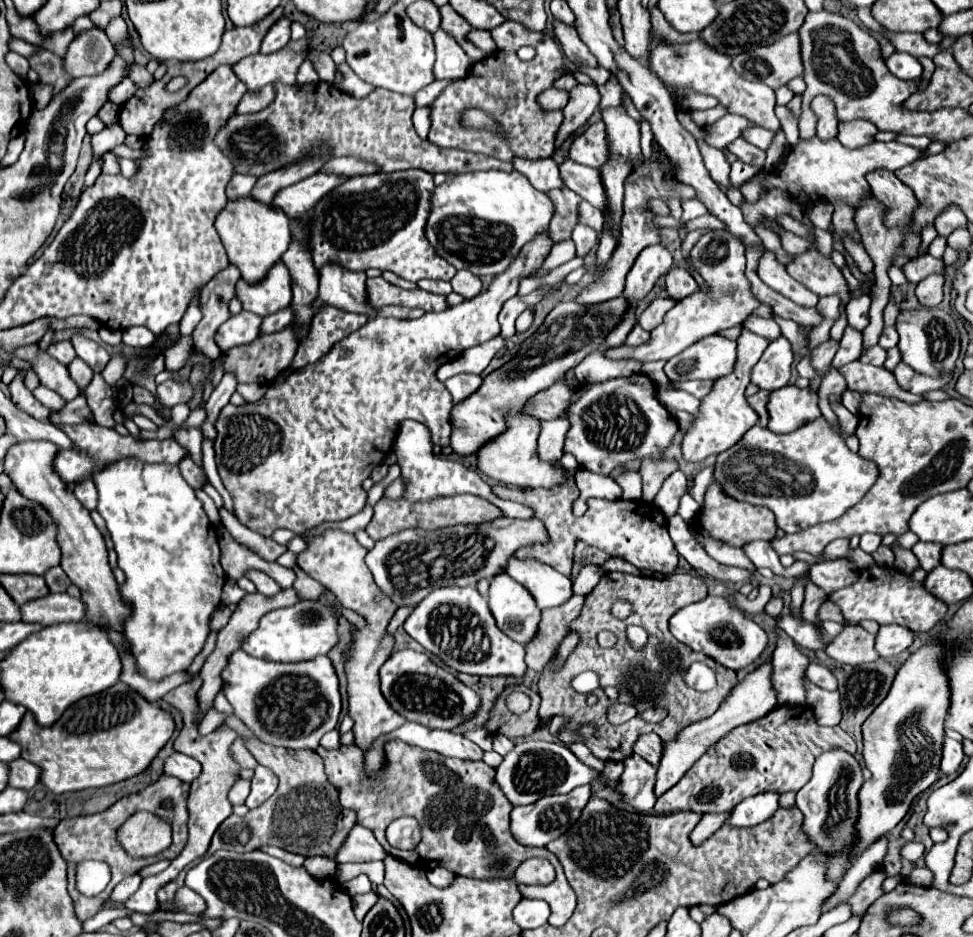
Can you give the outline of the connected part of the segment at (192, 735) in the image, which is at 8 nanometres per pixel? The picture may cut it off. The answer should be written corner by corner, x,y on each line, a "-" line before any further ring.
194,677
192,681
172,689
164,701
170,703
172,707
176,707
182,715
182,721
184,721
184,727
180,731
180,735
176,737
174,741
174,749
178,753
184,753
192,759
196,759
200,765
202,765
202,773
192,781
190,785
190,795
188,795
188,801
186,801
186,807
188,807
188,815
190,815
190,837
188,837
188,843
186,843
186,849
170,863
170,867
158,875
152,875
152,877
146,877
146,881
142,881
140,889
126,901
126,909
130,911
138,911
138,913
152,913
156,911
156,891
158,887
162,887
164,883
172,881
178,877
178,873
192,861
204,857
204,853
208,851
210,847
210,839
214,835
214,831
220,827
220,823
232,813
232,805
228,801
228,789
234,785
234,781
238,779
236,777
236,771
240,769
232,757
230,757
230,745
232,741
238,737
236,731
232,731
230,727
220,727
218,731
210,733
208,737
200,737
198,735
198,725
194,723
194,715
196,715
196,689
200,687
200,679

